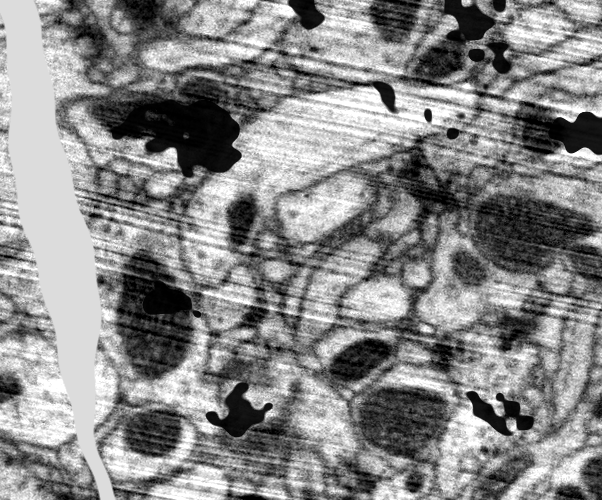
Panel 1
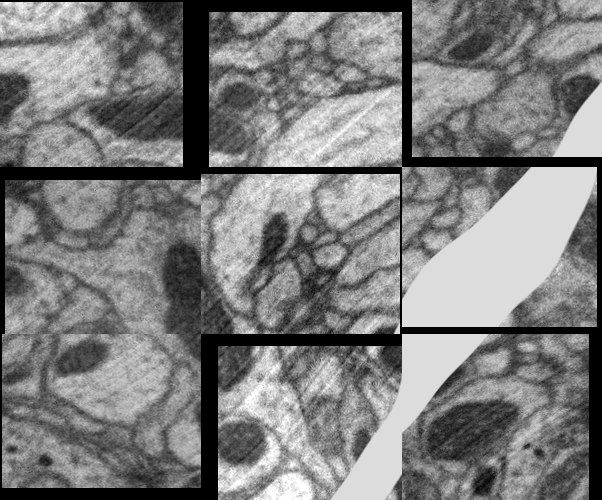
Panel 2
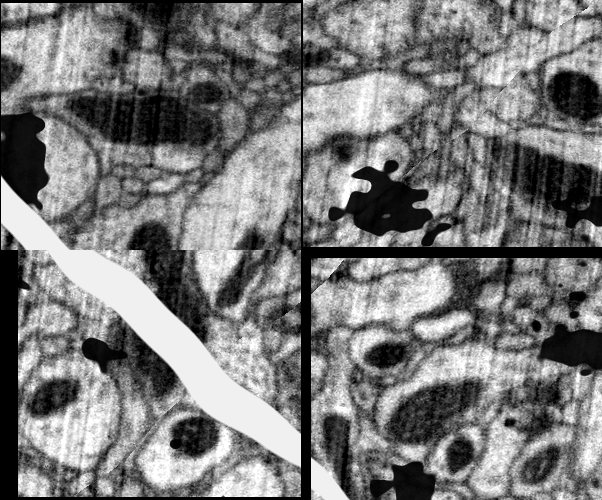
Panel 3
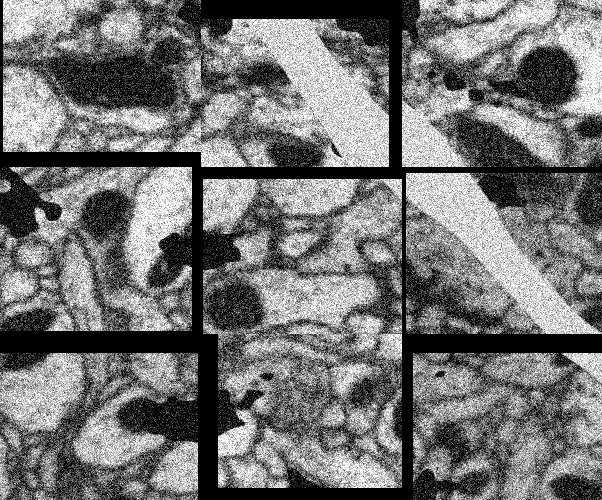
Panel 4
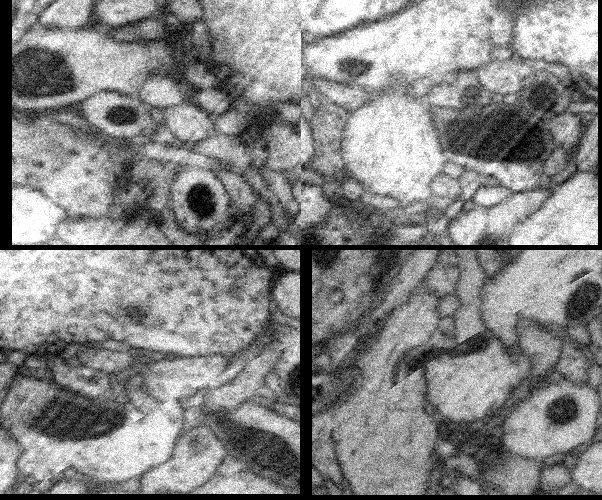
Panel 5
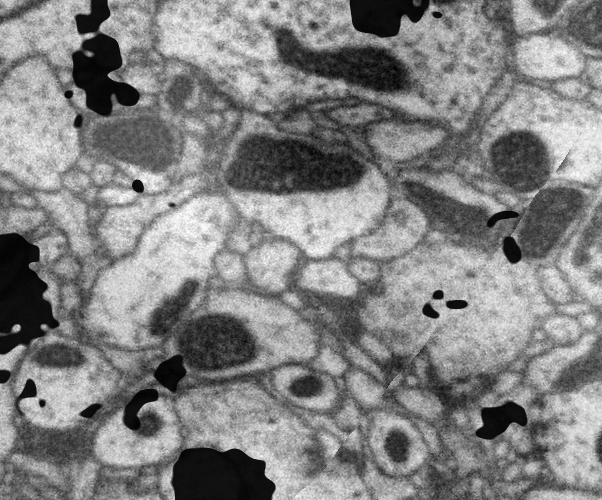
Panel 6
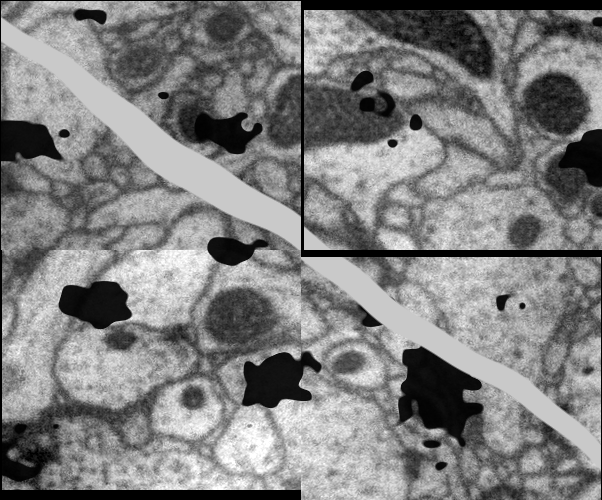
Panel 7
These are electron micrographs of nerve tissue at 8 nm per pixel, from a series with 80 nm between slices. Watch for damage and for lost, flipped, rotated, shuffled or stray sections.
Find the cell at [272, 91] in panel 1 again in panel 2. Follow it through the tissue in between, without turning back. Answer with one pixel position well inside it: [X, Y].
[313, 84]

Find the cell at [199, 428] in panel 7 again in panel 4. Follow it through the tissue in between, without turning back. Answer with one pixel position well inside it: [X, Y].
[135, 423]

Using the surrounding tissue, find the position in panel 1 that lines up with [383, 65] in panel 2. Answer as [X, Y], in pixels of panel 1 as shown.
[347, 63]

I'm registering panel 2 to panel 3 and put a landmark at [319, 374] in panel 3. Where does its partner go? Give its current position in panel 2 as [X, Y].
[339, 376]

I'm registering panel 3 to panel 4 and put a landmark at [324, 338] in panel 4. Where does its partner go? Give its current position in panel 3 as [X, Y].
[368, 369]

